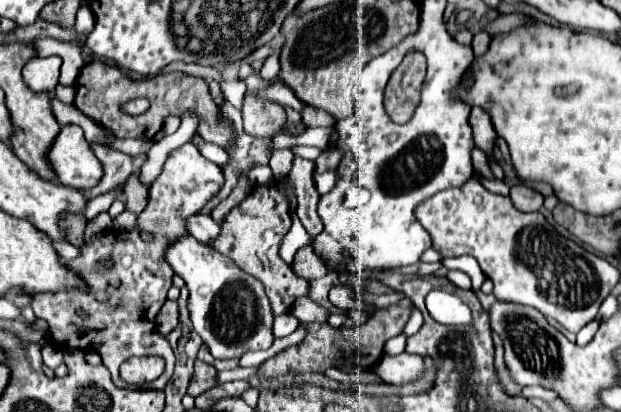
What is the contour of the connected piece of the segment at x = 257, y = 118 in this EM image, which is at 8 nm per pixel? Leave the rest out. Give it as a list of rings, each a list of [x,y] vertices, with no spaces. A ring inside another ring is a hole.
[[[244,98],[242,108],[244,132],[256,138],[272,140],[276,134],[284,132],[286,112],[274,102],[262,102],[258,98]]]

